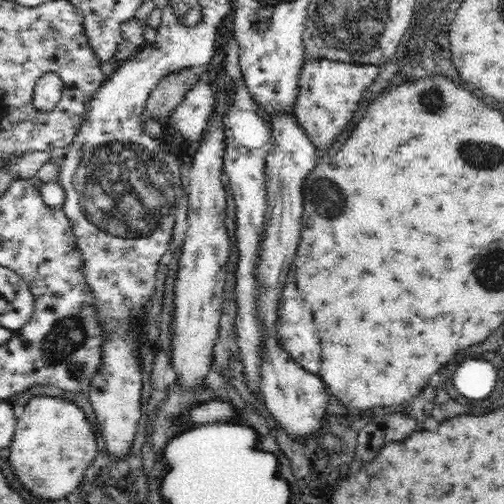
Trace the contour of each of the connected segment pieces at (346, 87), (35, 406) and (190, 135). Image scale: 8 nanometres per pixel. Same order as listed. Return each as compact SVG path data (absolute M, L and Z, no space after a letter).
M308 53L305 54L305 60L299 79L298 98L292 113L314 143L316 150L323 154L340 132L344 132L344 127L352 120L356 109L362 107L362 96L378 77L379 67L372 64L337 62L324 57L314 58Z
M36 396L28 402L22 416L17 418L15 433L10 446L10 464L16 478L22 482L26 490L34 496L44 496L52 500L60 500L68 496L78 482L82 482L86 466L97 455L94 430L82 408L74 401L50 396Z
M204 80L186 94L184 100L169 116L173 127L180 132L185 142L196 142L208 129L217 94L215 87Z

